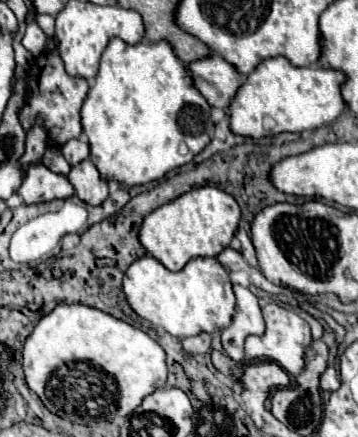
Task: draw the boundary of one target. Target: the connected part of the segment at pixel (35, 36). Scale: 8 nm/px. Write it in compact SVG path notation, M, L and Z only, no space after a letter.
M28 23L28 27L26 27L26 35L24 35L24 39L22 39L22 45L36 57L36 55L44 53L46 33L44 33L36 23Z

